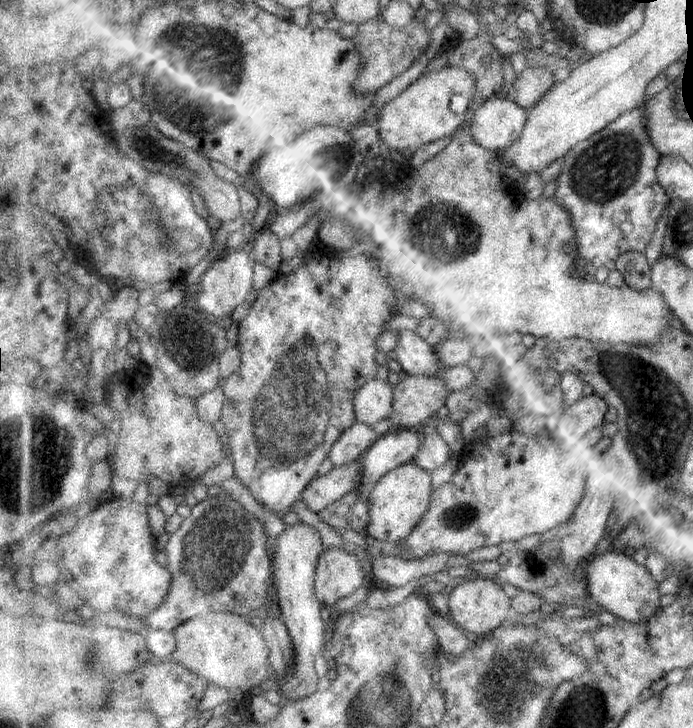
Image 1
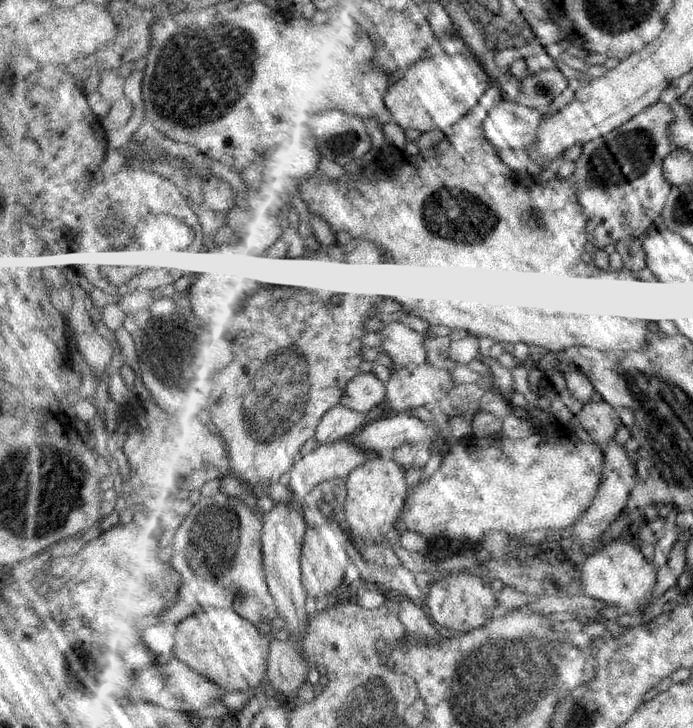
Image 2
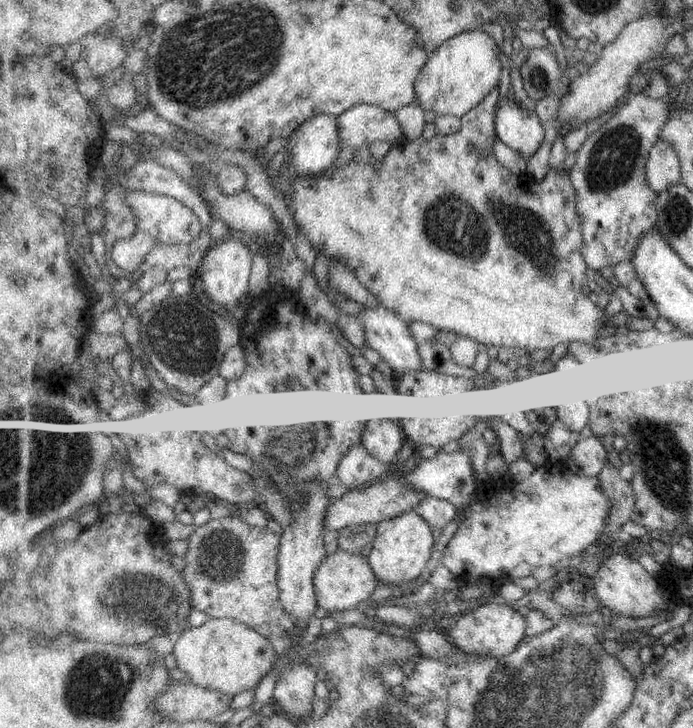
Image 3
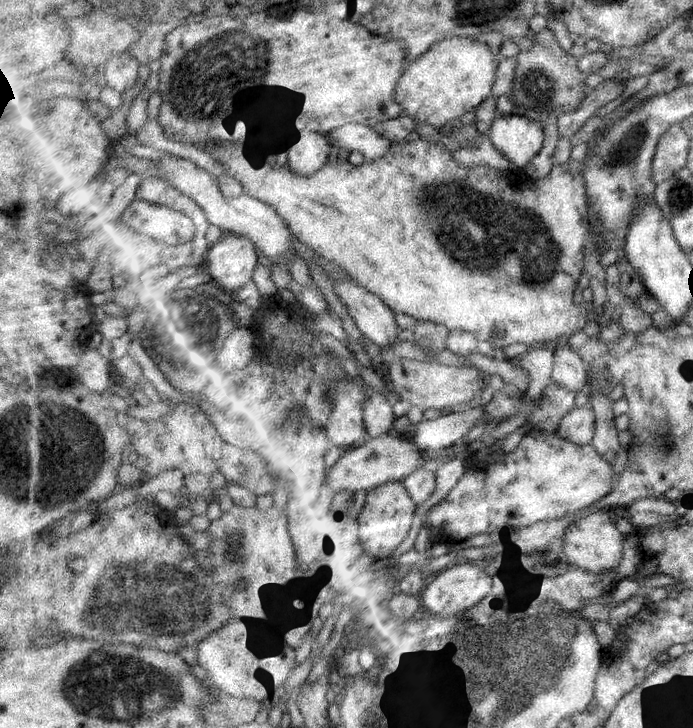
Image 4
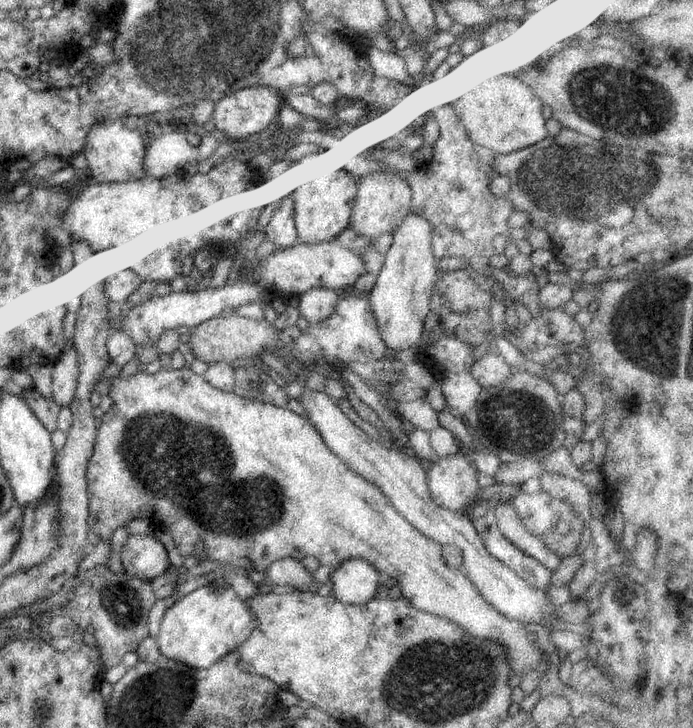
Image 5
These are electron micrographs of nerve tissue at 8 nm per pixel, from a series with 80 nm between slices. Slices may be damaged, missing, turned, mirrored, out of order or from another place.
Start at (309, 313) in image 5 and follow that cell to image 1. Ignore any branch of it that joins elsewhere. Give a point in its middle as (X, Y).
(375, 402)

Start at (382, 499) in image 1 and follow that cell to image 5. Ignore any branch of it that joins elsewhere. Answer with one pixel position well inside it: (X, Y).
(320, 208)

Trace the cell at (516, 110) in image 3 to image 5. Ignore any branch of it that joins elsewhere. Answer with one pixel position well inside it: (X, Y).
(143, 555)

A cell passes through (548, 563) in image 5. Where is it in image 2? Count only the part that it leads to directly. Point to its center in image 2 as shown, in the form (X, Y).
(157, 234)

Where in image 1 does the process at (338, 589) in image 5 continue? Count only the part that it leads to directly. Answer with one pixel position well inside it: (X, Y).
(288, 174)

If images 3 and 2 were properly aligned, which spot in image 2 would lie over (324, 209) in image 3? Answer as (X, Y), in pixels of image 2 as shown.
(325, 201)

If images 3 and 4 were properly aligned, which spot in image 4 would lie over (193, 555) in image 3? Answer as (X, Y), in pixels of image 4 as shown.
(205, 549)

